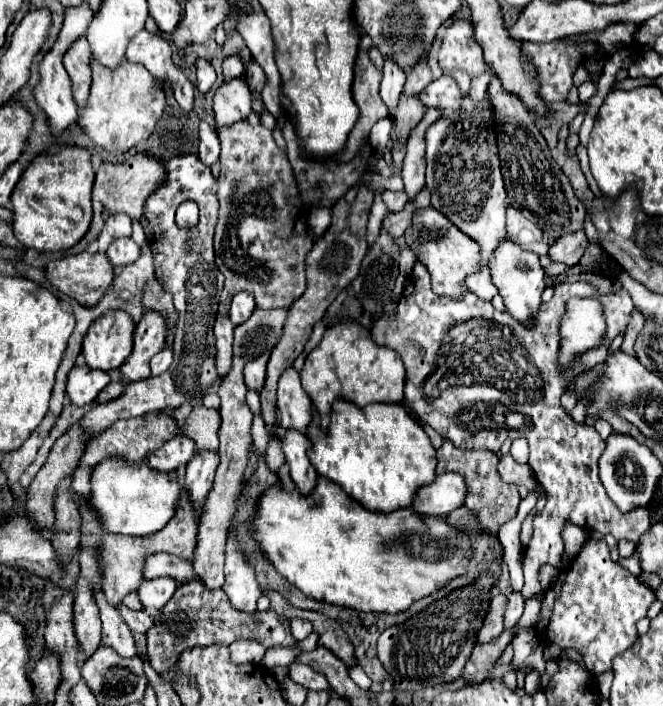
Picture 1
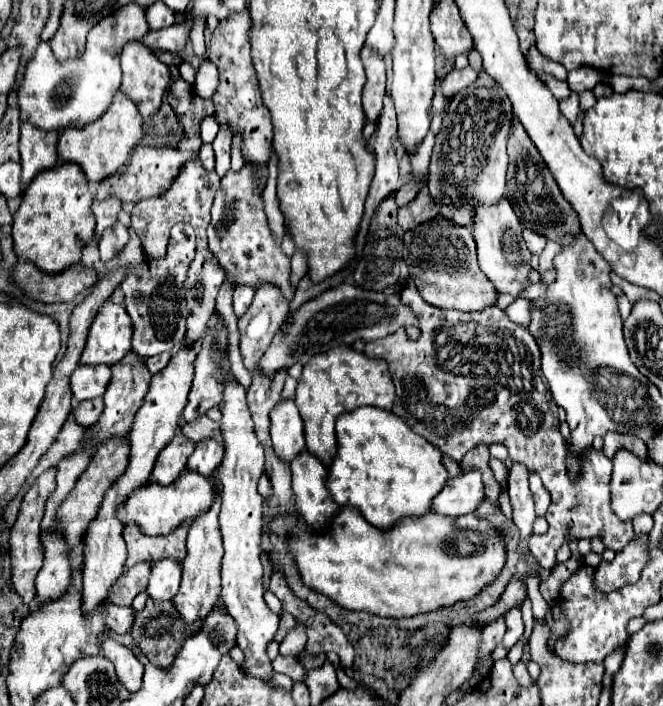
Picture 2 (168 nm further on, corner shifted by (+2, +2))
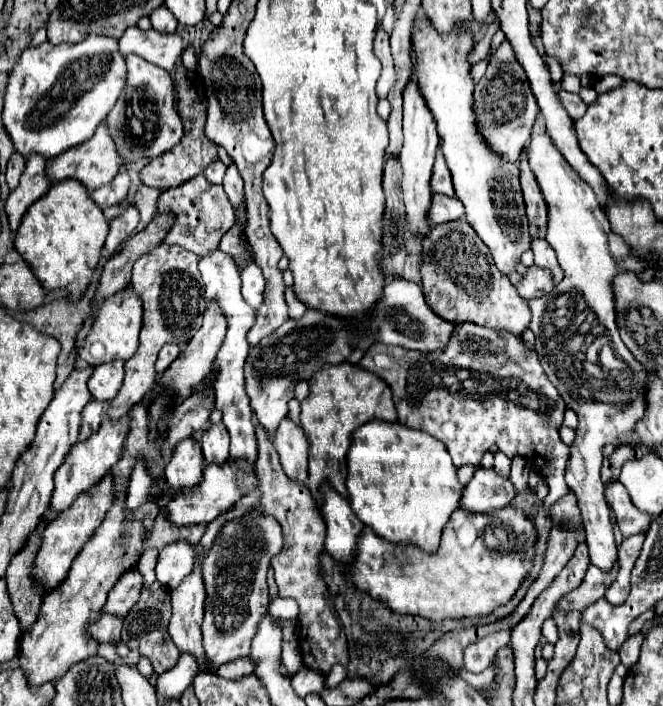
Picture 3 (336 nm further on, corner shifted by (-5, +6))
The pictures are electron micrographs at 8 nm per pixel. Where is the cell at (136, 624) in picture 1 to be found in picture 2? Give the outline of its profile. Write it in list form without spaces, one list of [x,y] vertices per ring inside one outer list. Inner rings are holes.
[[[108,604],[106,628],[112,630],[112,632],[116,632],[116,634],[126,634],[132,628],[132,618],[134,618],[134,608],[132,606]]]

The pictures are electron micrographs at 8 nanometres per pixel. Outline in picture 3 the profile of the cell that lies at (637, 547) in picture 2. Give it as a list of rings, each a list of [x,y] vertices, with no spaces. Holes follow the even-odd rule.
[[[589,566],[587,576],[583,578],[581,586],[571,590],[571,592],[567,592],[557,602],[557,610],[559,612],[567,612],[567,610],[581,610],[583,612],[585,606],[591,606],[593,602],[597,602],[605,594],[605,590],[615,580],[617,572],[619,572],[619,566],[615,566],[615,570],[611,570],[611,574],[603,572],[603,570],[595,568],[595,566]]]

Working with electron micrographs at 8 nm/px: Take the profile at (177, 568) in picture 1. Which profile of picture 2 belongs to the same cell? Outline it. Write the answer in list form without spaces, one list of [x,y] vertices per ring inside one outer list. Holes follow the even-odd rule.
[[[140,562],[136,566],[132,566],[128,570],[128,574],[124,572],[116,580],[116,584],[114,584],[114,588],[112,588],[110,596],[108,596],[108,602],[130,606],[132,600],[134,600],[134,596],[138,592],[146,590],[146,582],[150,578],[150,568],[152,568],[152,562]]]

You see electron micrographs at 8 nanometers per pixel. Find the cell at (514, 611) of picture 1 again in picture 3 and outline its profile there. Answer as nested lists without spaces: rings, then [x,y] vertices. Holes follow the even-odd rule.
[[[495,632],[495,634],[489,634],[487,638],[479,640],[477,644],[471,644],[467,650],[465,650],[465,668],[469,672],[483,672],[495,658],[497,650],[505,644],[511,642],[511,634],[507,632]]]

